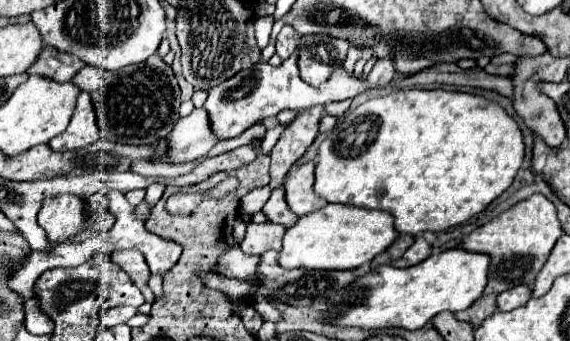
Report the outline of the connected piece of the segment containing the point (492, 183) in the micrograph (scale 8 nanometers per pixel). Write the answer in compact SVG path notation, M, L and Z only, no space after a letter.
M400 89L400 91L394 91L386 97L374 97L366 103L362 103L360 107L350 111L344 117L344 121L340 125L336 125L336 129L322 141L320 155L318 155L318 161L316 161L314 191L316 191L316 195L326 199L328 203L348 203L348 205L360 205L360 207L368 207L368 209L390 211L396 217L394 225L400 233L420 235L424 231L444 231L444 229L460 225L466 219L484 211L500 193L504 193L512 185L518 169L522 167L522 161L524 161L524 135L522 135L518 123L496 101L486 99L482 95L474 95L474 93L462 93L462 91Z

